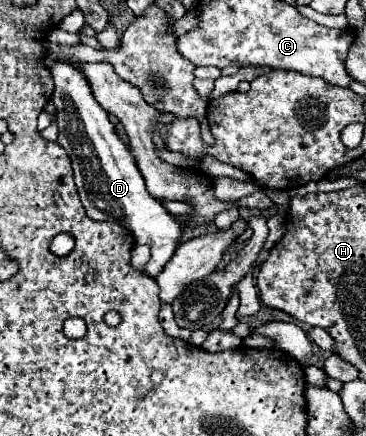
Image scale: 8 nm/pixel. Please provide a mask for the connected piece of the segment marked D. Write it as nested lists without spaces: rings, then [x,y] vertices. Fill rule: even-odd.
[[[54,63],[50,73],[56,85],[52,103],[56,105],[56,119],[60,129],[58,143],[72,159],[74,181],[86,215],[96,221],[118,223],[132,231],[136,243],[144,243],[152,249],[152,257],[144,269],[150,277],[158,277],[178,247],[178,241],[182,237],[180,223],[164,209],[158,199],[146,191],[134,157],[116,135],[114,125],[108,121],[108,113],[102,111],[100,103],[92,97],[90,85],[86,83],[82,71],[66,63]],[[138,229],[144,231],[138,235]]]

